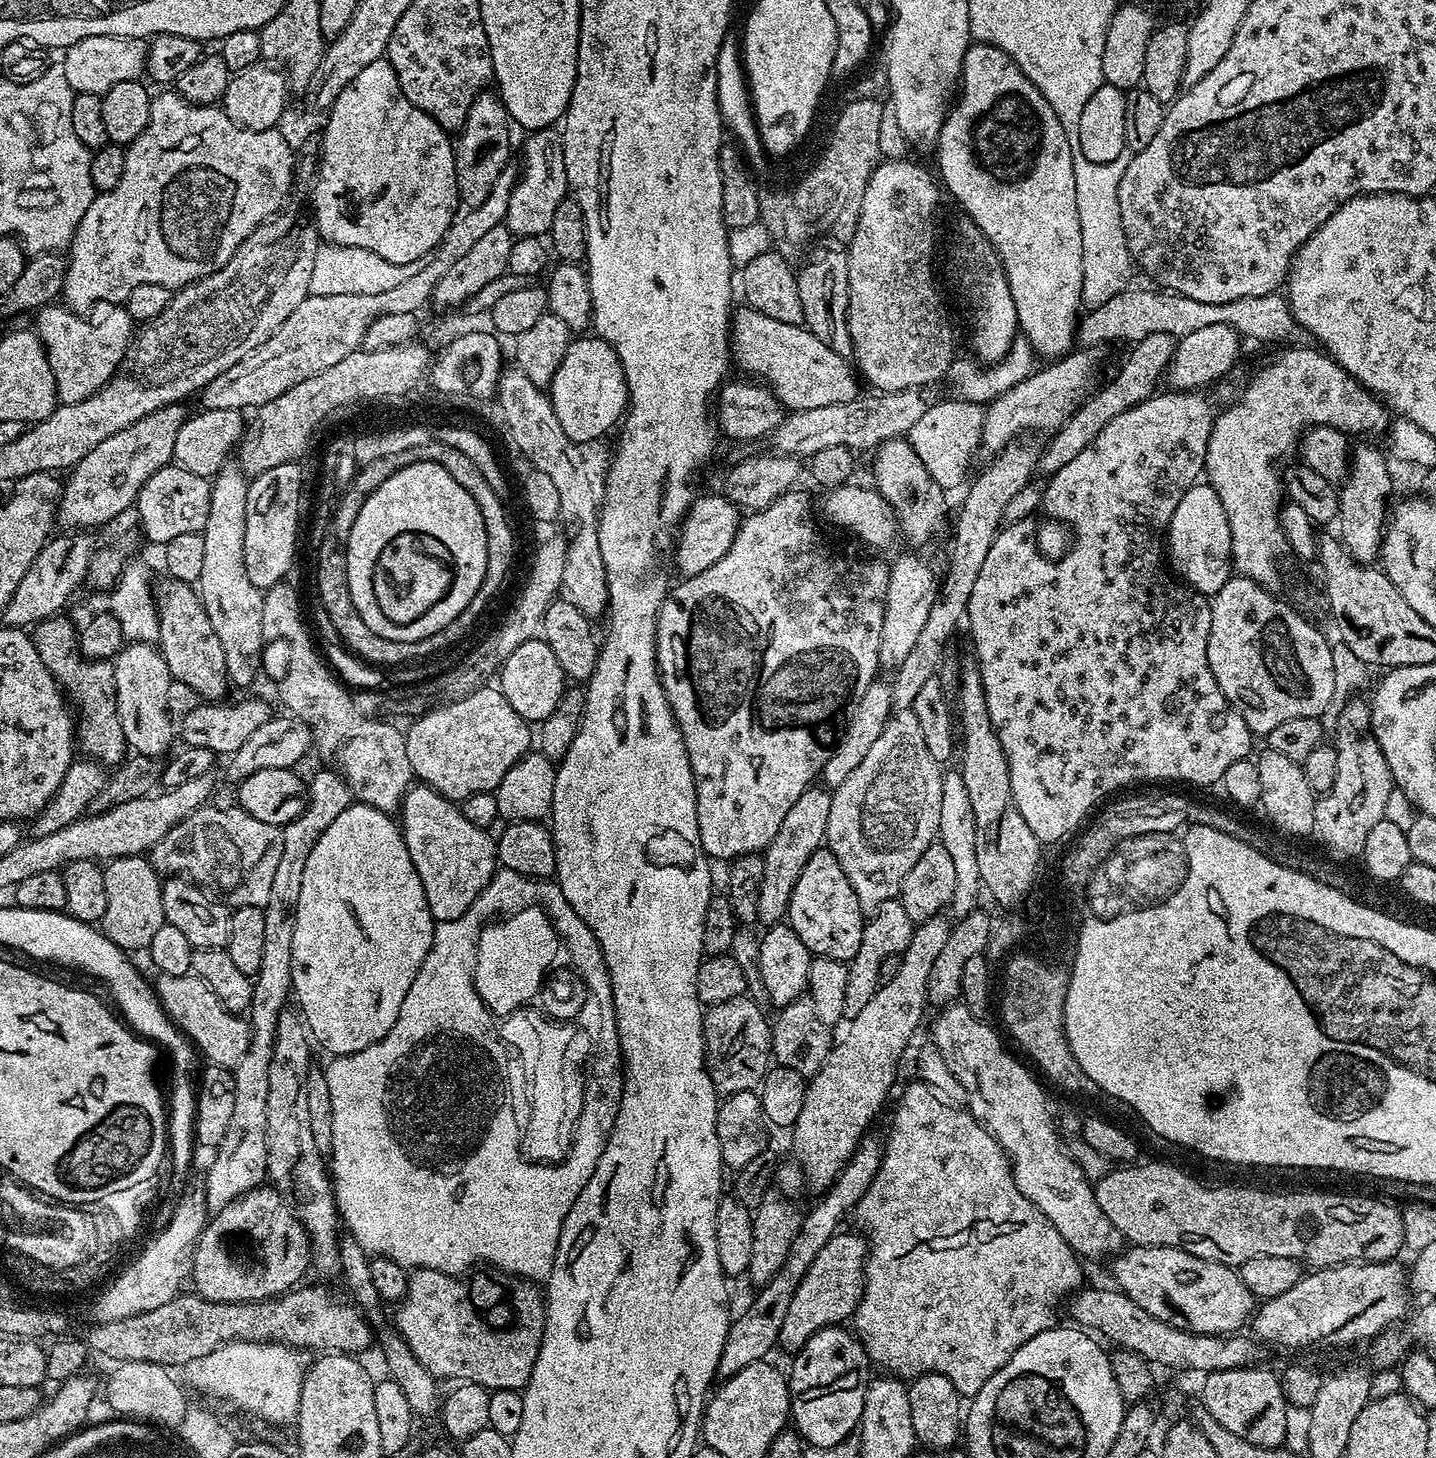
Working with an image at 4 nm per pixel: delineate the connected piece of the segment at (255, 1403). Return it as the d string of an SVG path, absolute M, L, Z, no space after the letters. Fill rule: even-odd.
M231 1340L218 1350L186 1365L188 1380L204 1396L217 1396L268 1424L291 1425L296 1418L306 1371L305 1353L288 1344Z

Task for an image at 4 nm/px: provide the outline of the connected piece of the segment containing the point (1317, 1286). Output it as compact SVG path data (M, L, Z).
M1396 1262L1336 1264L1333 1268L1309 1271L1286 1294L1278 1294L1278 1298L1270 1298L1257 1307L1250 1317L1251 1335L1261 1345L1277 1344L1280 1348L1371 1341L1395 1320L1403 1321L1409 1315L1408 1277L1398 1265Z

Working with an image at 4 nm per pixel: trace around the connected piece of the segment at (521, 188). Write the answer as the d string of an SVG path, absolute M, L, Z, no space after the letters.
M555 127L540 128L536 132L528 132L528 141L524 144L524 168L519 169L518 179L510 194L510 206L506 210L504 223L512 231L513 237L539 236L547 233L550 222L554 222L554 210L558 210L558 202L562 202L570 192L566 178L566 158L564 157L564 138Z

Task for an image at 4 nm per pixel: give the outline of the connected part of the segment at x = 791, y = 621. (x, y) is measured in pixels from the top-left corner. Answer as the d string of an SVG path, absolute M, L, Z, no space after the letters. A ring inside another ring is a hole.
M800 491L784 492L777 500L770 502L770 506L759 508L757 512L748 512L740 521L734 542L730 542L730 550L726 550L726 554L722 554L722 558L718 558L710 570L702 570L702 574L681 579L681 584L677 588L675 585L664 597L660 617L656 620L656 669L660 671L660 684L676 725L684 735L696 787L698 834L704 853L713 861L731 862L739 856L763 853L774 834L778 834L778 826L782 826L790 806L794 806L804 791L817 783L826 762L836 750L840 733L848 724L858 698L866 694L882 668L879 662L879 639L889 565L880 560L847 560L844 556L832 556L812 517L812 504L807 494Z

